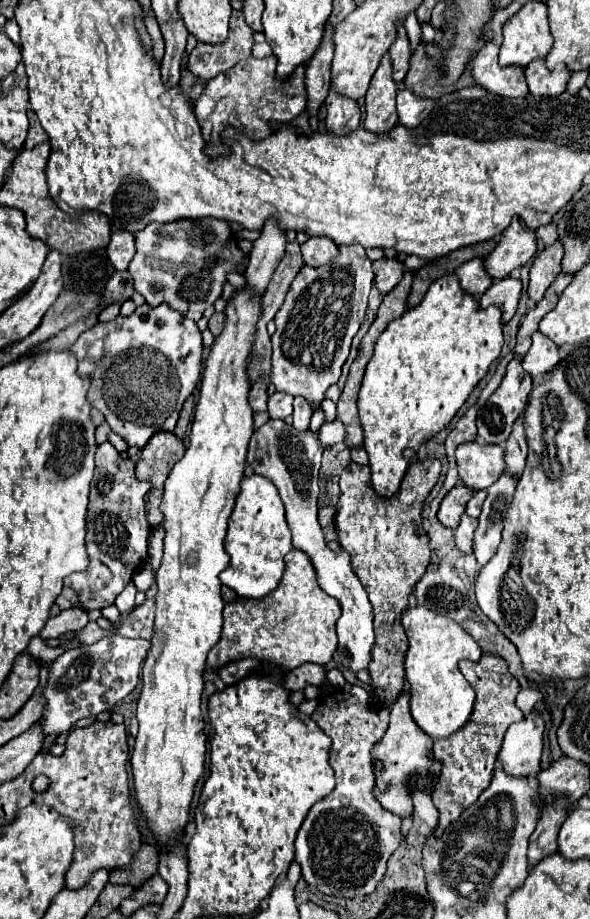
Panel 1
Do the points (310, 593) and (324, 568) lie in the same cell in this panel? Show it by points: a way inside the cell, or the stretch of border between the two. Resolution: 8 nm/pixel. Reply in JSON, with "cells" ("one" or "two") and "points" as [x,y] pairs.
{"cells":"two","points":[[293,548],[307,554],[308,560],[311,560],[312,568],[315,569],[316,584],[329,597],[335,598],[339,602],[340,617],[336,624]]}

